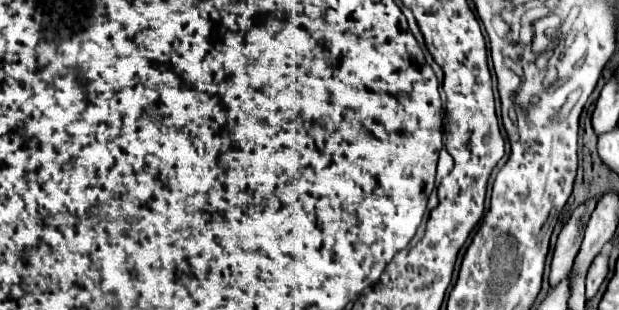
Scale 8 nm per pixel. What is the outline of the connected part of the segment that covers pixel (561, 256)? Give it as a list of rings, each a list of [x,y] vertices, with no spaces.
[[[585,202],[581,204],[569,218],[569,222],[563,226],[563,230],[559,232],[557,238],[557,246],[553,252],[553,260],[551,260],[551,272],[549,272],[549,284],[551,288],[555,288],[563,278],[567,278],[567,274],[573,268],[573,260],[579,252],[581,240],[583,240],[583,230],[589,222],[589,216],[595,208],[595,202]]]

